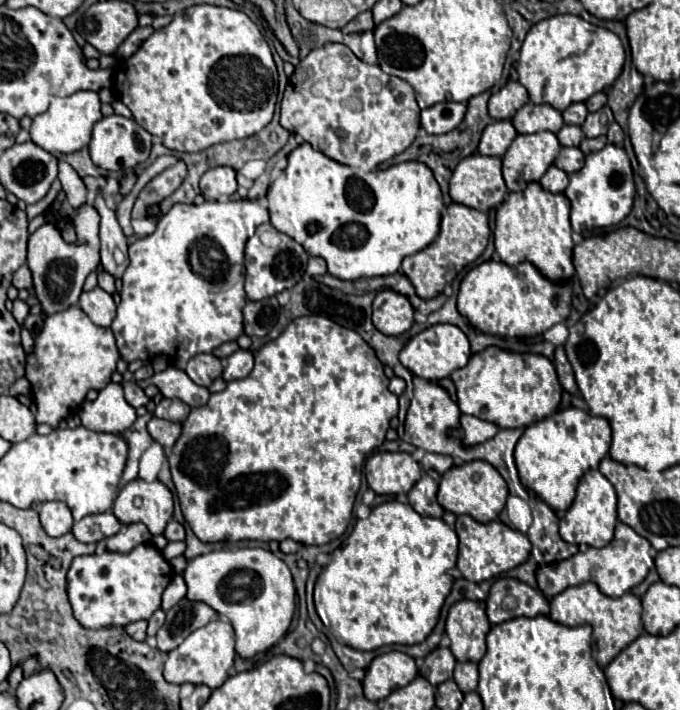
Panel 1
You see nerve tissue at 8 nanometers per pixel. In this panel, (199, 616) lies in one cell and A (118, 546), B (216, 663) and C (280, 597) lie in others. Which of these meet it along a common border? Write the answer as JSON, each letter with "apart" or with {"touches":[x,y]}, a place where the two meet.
{"A":"apart","B":{"touches":[192,632]},"C":{"touches":[205,604]}}

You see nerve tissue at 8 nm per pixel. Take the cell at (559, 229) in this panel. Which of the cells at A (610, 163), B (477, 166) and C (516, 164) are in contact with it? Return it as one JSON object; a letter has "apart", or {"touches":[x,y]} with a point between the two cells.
{"A":{"touches":[570,210]},"B":{"touches":[503,200]},"C":{"touches":[525,187]}}

